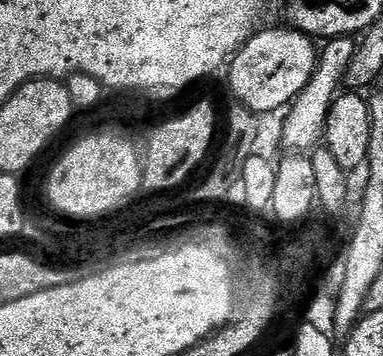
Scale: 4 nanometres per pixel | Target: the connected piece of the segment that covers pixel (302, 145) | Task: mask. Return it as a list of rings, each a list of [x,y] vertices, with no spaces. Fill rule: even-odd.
[[[339,36],[322,45],[317,56],[313,78],[305,86],[305,90],[301,90],[299,97],[291,101],[286,109],[285,115],[287,117],[283,120],[283,144],[287,150],[303,154],[314,149],[324,139],[327,130],[327,115],[336,97],[336,93],[334,91],[327,92],[327,88],[340,87],[344,81],[347,66],[356,53],[356,47],[356,41],[350,36]]]

